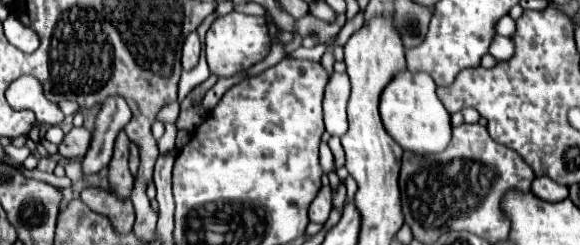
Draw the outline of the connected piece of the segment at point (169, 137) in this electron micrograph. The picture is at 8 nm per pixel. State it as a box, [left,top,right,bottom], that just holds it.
[157,123,177,153]

